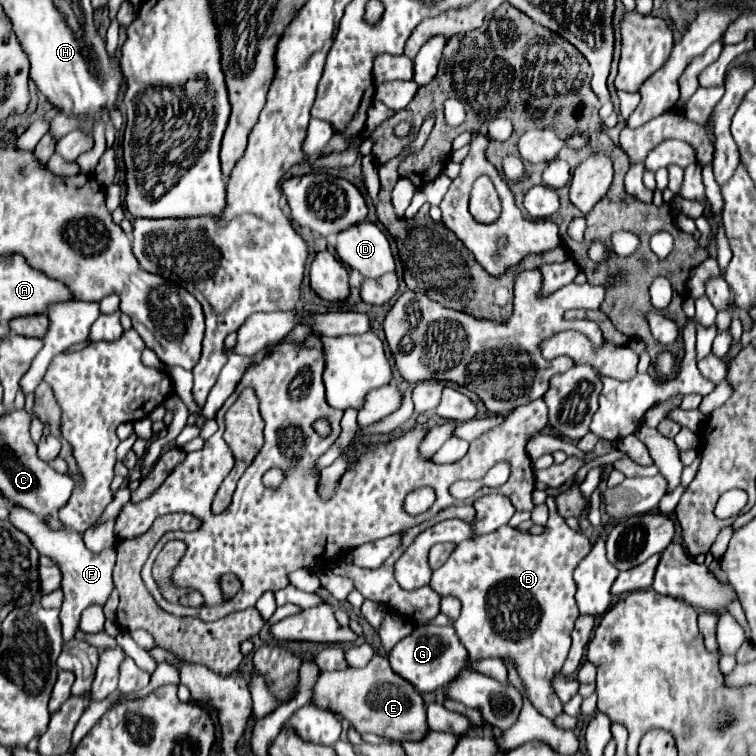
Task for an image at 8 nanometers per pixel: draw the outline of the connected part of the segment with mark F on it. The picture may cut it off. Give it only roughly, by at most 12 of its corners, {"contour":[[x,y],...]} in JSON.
{"contour":[[10,506],[10,520],[64,572],[62,636],[114,590],[114,550],[92,554],[78,532],[50,530]]}

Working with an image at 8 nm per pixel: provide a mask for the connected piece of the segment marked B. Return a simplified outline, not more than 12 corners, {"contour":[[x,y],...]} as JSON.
{"contour":[[554,496],[546,532],[464,540],[430,588],[472,660],[512,658],[534,708],[580,616],[590,552]]}

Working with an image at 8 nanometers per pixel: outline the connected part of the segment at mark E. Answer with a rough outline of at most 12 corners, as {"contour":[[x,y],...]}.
{"contour":[[374,654],[320,672],[312,704],[360,734],[402,742],[428,730],[424,700]]}

